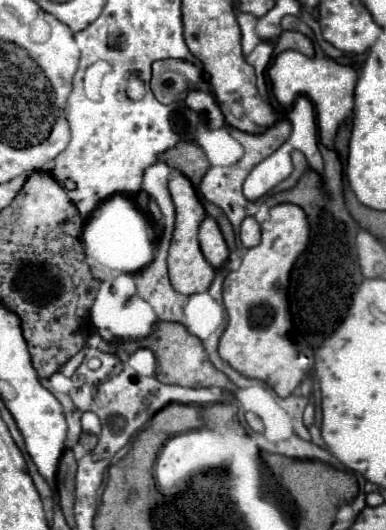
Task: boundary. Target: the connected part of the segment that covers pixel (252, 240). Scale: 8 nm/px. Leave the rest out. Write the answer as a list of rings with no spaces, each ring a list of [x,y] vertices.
[[[254,217],[244,219],[240,227],[240,241],[244,247],[256,247],[256,243],[260,243],[260,225]]]

